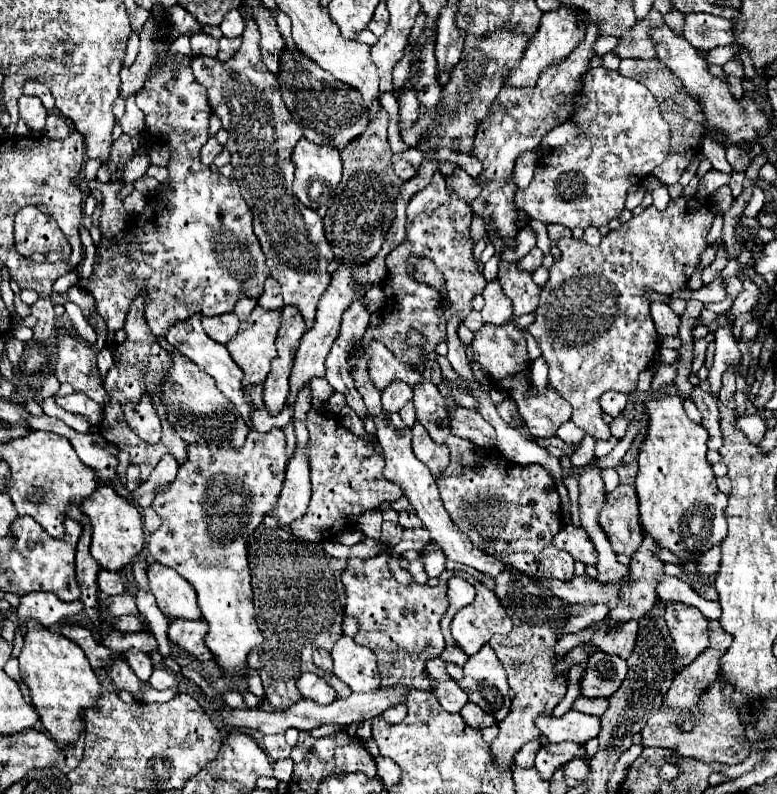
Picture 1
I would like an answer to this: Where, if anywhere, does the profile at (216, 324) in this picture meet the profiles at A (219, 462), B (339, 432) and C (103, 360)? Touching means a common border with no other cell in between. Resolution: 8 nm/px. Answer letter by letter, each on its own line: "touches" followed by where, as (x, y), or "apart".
A: apart
B: apart
C: apart

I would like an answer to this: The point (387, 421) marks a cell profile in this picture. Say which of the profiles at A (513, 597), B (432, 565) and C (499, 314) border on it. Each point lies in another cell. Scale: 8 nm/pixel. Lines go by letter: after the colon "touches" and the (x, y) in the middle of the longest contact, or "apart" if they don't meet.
A: touches (506, 572)
B: touches (440, 548)
C: apart

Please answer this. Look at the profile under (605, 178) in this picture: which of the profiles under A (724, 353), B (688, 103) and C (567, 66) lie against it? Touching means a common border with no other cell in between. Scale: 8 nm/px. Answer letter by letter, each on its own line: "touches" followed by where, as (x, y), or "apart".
A: apart
B: touches (659, 110)
C: touches (579, 94)

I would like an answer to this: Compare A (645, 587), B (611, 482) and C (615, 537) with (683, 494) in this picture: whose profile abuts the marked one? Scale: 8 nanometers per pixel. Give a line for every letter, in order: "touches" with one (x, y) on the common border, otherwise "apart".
A: touches (653, 539)
B: apart
C: touches (636, 493)

